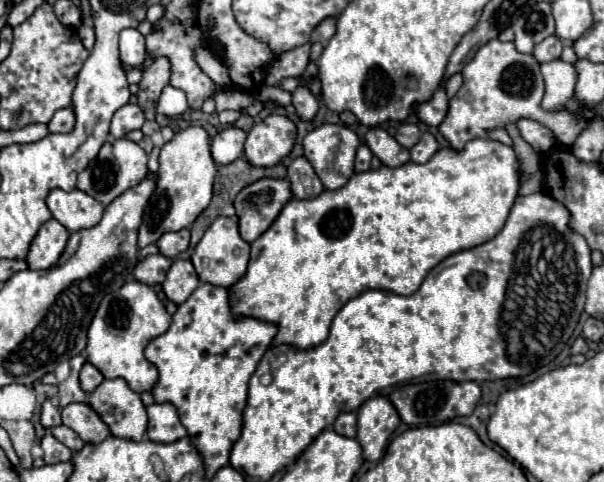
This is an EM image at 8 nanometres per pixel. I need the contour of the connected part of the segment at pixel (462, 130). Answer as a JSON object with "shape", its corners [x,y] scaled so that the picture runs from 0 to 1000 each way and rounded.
{"shape":[[[815,83],[801,91],[768,137],[765,145],[768,174],[745,207],[742,237],[735,253],[725,261],[728,278],[745,295],[745,307],[765,311],[772,295],[785,286],[808,286],[808,274],[818,266],[838,266],[841,257],[854,257],[861,245],[887,249],[907,261],[924,295],[934,303],[947,303],[960,270],[974,257],[967,245],[954,245],[944,232],[904,232],[894,220],[901,166],[894,154],[894,137],[881,112],[861,112],[851,100],[851,87]]]}

